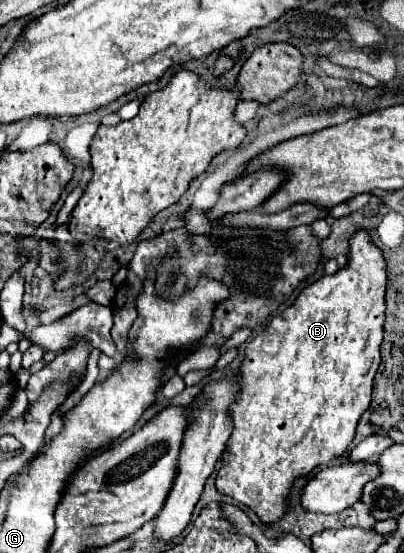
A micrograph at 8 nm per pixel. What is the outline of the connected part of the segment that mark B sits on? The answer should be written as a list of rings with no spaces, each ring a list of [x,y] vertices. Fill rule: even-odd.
[[[364,229],[356,231],[350,237],[350,253],[348,253],[348,263],[346,267],[338,269],[334,275],[324,275],[318,281],[306,285],[300,295],[296,297],[296,301],[282,313],[274,315],[272,321],[264,327],[262,333],[258,333],[246,347],[246,357],[240,365],[242,373],[240,373],[240,385],[242,385],[242,393],[238,397],[238,401],[232,405],[232,419],[234,419],[234,431],[226,443],[228,453],[224,455],[224,467],[218,471],[216,477],[216,487],[218,491],[222,491],[224,495],[234,497],[238,503],[248,505],[256,515],[260,515],[262,523],[274,523],[278,521],[284,511],[286,511],[286,495],[288,489],[292,485],[292,481],[300,475],[310,473],[312,469],[316,469],[320,463],[328,463],[332,459],[338,459],[346,453],[348,445],[354,439],[356,433],[356,425],[358,419],[362,417],[362,413],[370,407],[370,395],[372,395],[372,383],[374,383],[374,375],[378,371],[380,365],[380,345],[382,345],[382,323],[384,323],[384,295],[386,295],[386,285],[388,285],[388,271],[386,271],[386,261],[384,261],[384,253],[382,249],[378,249],[378,245],[372,243],[372,239],[368,237],[368,233],[364,233]]]

